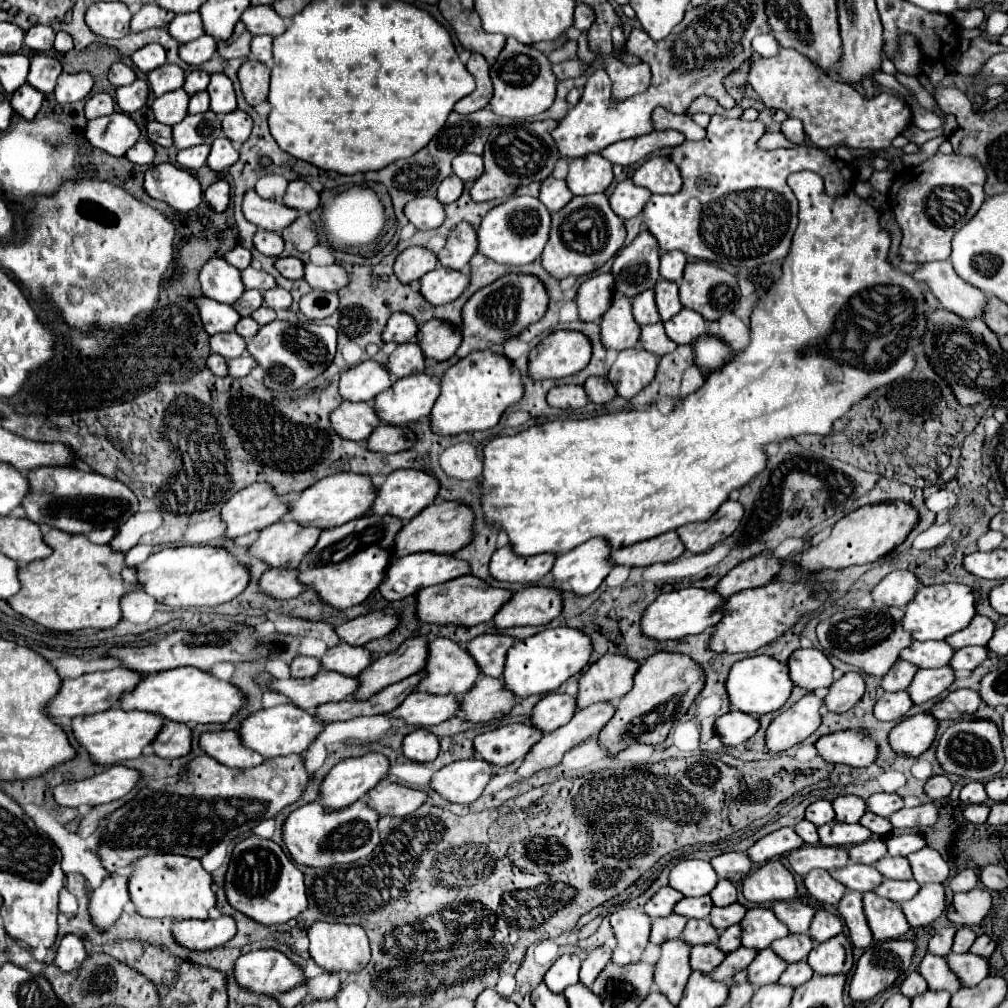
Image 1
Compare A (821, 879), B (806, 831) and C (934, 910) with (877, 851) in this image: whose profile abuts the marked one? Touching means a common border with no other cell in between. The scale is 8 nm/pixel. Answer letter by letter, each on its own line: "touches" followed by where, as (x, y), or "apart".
A: apart
B: apart
C: apart

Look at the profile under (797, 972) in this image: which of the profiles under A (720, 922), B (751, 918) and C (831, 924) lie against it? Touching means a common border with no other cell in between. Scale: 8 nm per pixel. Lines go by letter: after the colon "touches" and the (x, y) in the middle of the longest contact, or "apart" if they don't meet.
A: apart
B: apart
C: apart

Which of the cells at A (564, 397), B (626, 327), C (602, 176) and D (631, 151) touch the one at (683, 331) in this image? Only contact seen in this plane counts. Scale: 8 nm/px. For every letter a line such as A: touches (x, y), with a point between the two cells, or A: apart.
A: apart
B: apart
C: apart
D: apart

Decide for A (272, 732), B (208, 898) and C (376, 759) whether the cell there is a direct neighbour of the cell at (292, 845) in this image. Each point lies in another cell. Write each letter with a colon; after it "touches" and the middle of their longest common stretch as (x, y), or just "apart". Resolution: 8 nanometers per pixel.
A: apart
B: apart
C: touches (337, 809)

